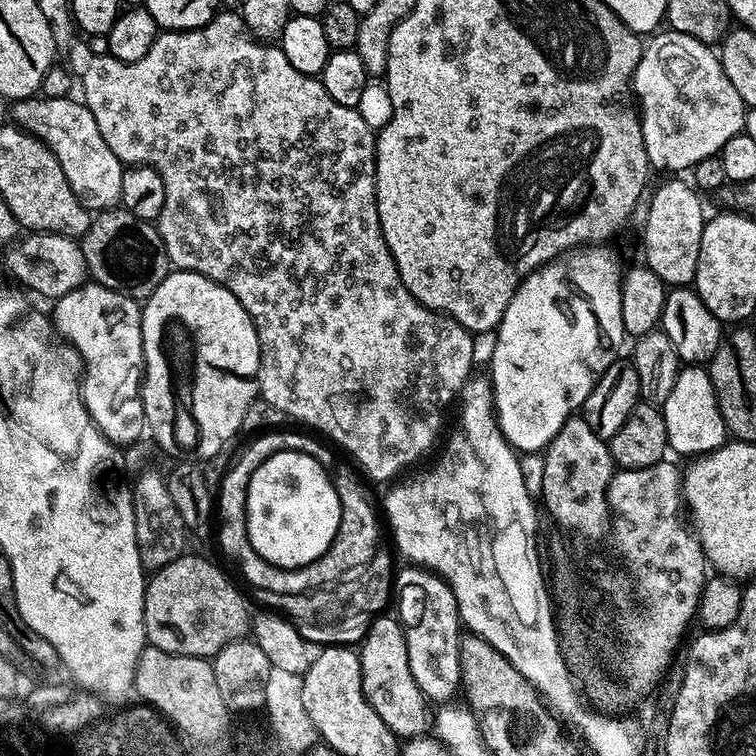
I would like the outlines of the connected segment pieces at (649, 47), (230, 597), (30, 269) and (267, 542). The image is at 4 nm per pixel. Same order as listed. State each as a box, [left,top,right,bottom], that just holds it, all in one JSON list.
[[632,30,746,174],[144,554,250,658],[2,232,89,302],[244,452,340,568]]

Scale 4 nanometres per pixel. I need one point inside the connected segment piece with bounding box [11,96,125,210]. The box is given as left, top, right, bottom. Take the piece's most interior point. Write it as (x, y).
(65, 126)

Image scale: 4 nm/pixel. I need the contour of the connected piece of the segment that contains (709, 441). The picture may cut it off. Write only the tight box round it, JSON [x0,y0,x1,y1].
[662,367,730,458]

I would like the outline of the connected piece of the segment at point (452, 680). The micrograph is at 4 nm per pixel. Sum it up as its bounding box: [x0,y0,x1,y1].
[394,566,462,704]

